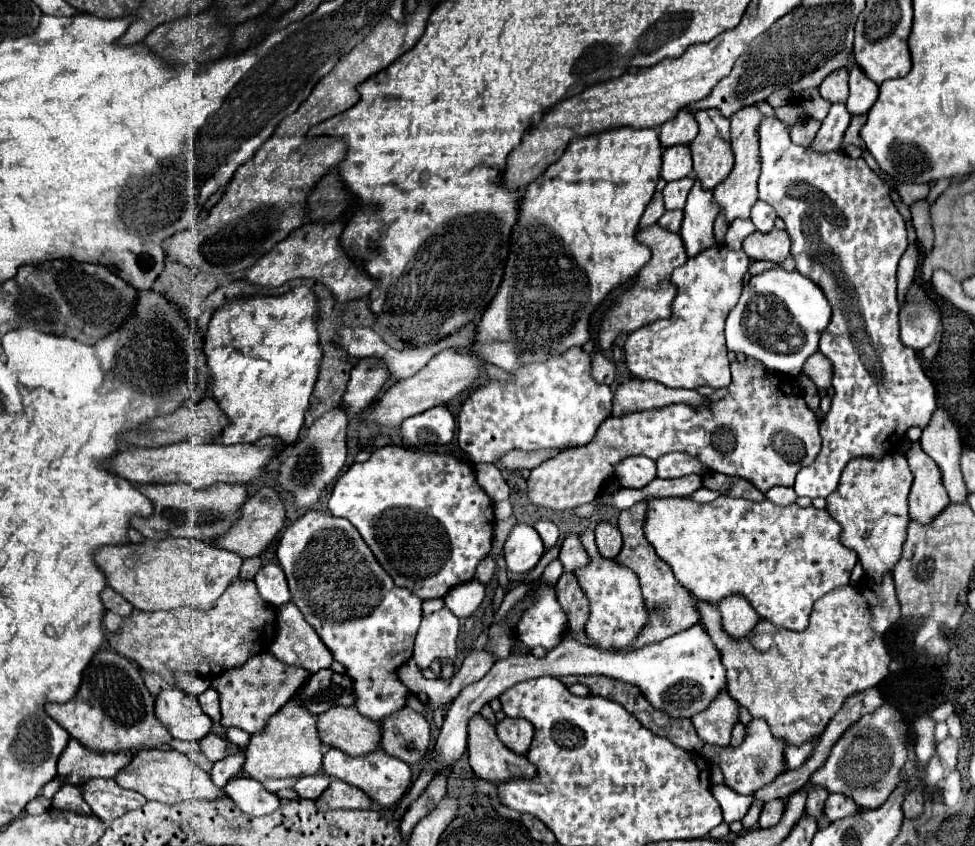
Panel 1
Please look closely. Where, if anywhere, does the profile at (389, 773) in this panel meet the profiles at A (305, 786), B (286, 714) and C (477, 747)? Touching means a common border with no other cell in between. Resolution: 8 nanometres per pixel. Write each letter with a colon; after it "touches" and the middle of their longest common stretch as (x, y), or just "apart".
A: touches (327, 774)
B: touches (321, 762)
C: apart

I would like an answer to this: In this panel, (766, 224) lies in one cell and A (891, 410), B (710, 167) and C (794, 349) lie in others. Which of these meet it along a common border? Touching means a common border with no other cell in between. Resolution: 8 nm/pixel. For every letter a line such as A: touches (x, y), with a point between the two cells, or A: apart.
A: touches (770, 205)
B: apart
C: apart

